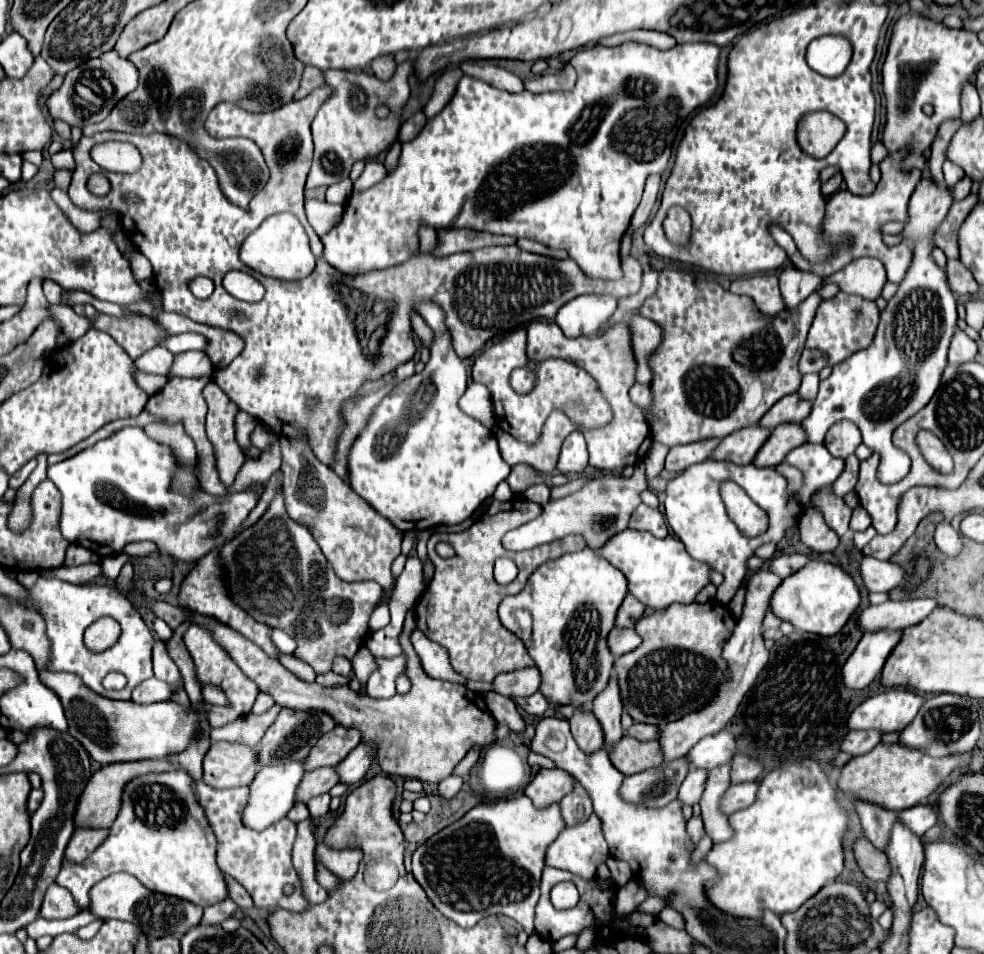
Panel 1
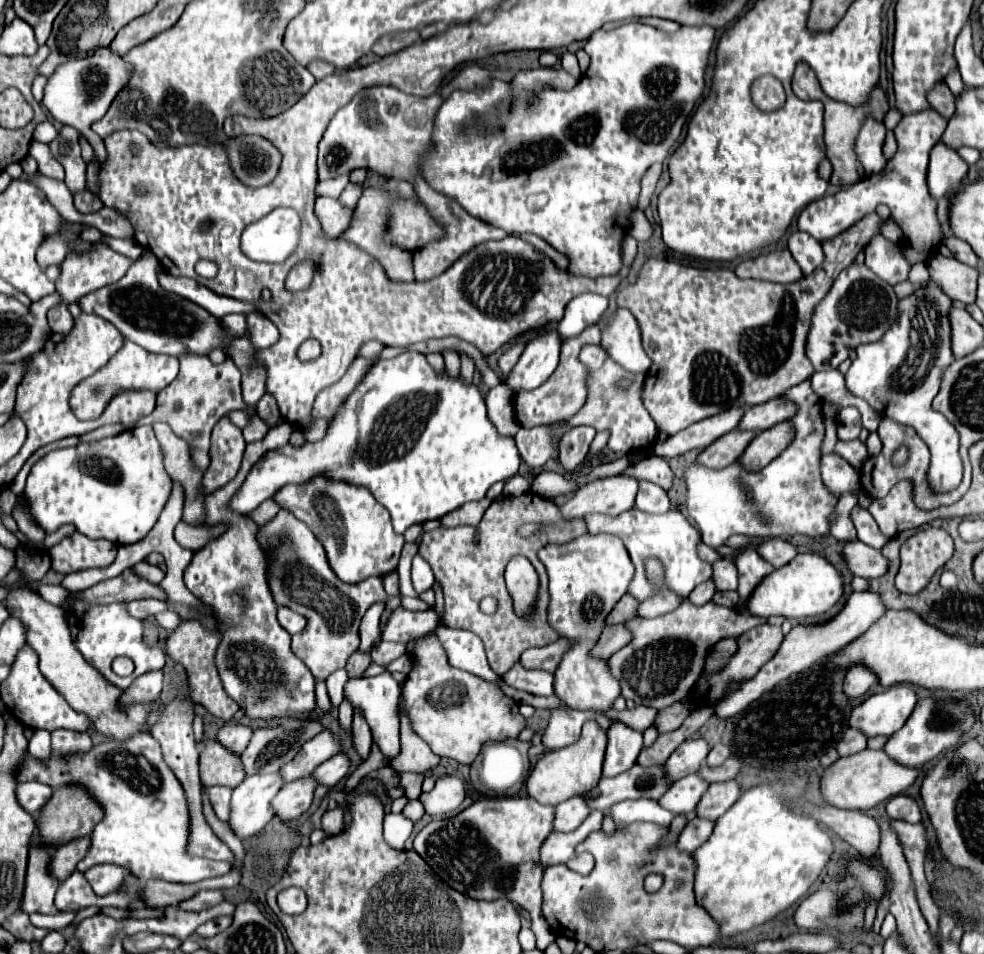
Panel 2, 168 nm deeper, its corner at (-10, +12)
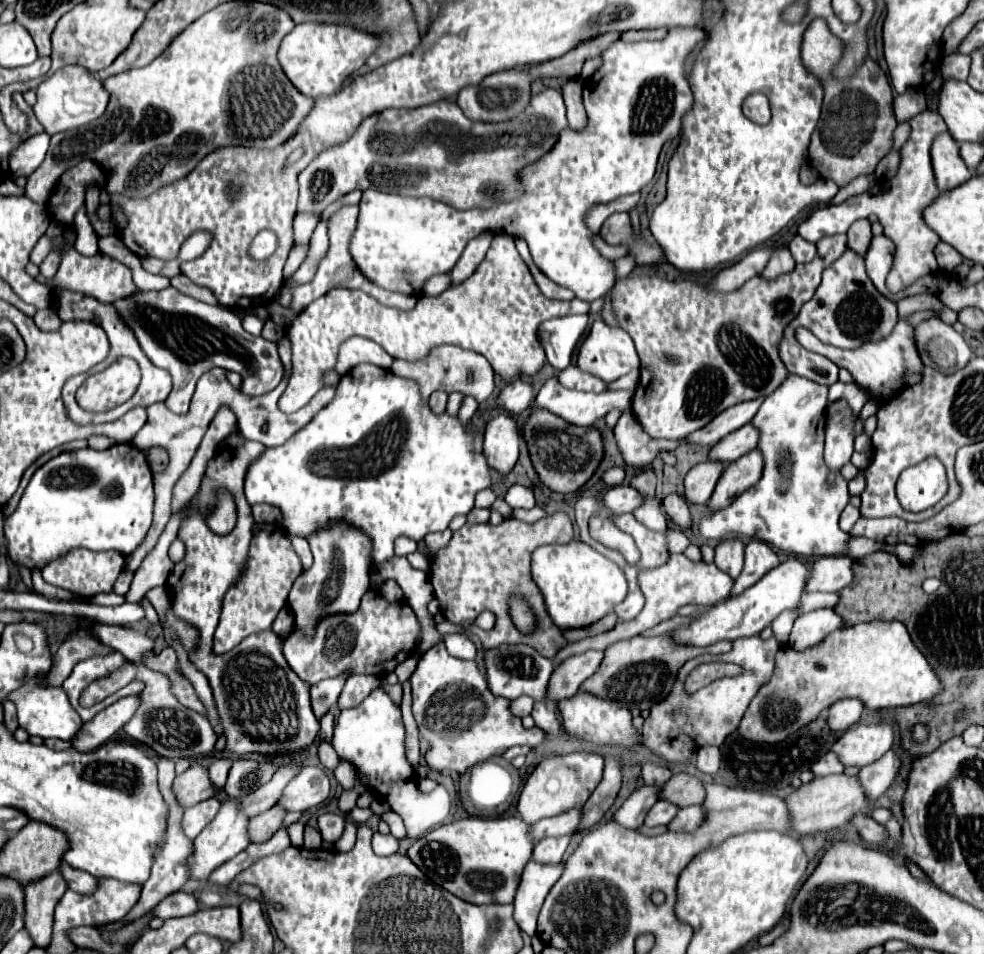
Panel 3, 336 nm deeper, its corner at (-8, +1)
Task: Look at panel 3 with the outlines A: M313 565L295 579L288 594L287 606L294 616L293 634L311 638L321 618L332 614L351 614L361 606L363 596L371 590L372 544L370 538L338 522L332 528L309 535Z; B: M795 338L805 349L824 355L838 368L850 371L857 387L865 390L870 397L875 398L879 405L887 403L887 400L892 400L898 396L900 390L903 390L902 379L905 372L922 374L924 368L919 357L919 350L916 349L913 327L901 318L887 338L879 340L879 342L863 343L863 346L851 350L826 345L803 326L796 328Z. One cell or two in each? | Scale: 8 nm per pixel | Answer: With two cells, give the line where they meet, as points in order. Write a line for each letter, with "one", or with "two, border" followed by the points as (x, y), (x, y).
A: one
B: one

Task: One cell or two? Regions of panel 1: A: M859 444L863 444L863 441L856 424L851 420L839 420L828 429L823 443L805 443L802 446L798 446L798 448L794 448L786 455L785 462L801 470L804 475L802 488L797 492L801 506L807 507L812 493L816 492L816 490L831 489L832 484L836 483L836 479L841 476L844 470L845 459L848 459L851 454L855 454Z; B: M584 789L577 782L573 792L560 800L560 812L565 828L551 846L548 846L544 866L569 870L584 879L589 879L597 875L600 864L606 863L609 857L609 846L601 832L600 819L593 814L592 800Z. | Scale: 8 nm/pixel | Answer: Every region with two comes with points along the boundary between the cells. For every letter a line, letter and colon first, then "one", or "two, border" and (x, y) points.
A: two, border (824, 443), (825, 447), (833, 455), (844, 459)
B: two, border (592, 814), (583, 822), (565, 827)

